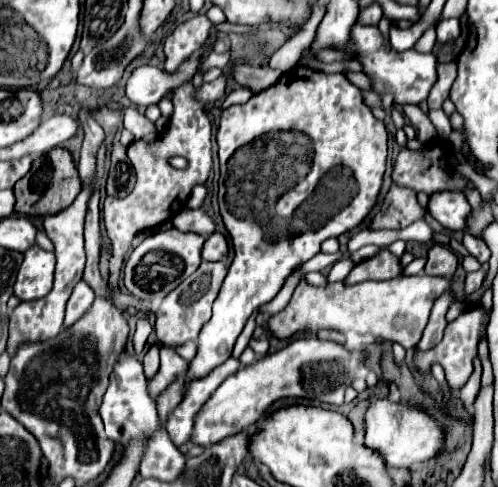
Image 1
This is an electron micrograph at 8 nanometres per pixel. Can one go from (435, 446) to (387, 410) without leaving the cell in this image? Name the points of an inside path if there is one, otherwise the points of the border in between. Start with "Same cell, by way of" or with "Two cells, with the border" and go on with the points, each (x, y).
Same cell, by way of (400, 438)

